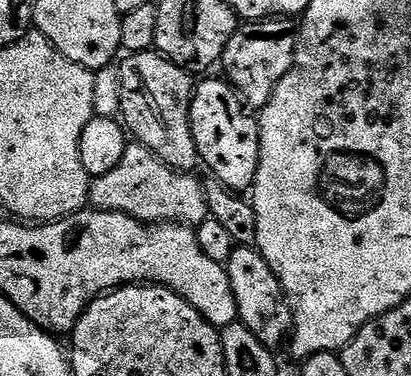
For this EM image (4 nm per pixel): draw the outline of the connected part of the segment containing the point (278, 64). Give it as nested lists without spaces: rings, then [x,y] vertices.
[[[268,18],[244,23],[233,34],[233,38],[229,38],[229,46],[225,46],[221,61],[222,75],[239,93],[248,109],[262,110],[269,102],[277,82],[289,74],[298,45],[299,34],[294,19]]]

